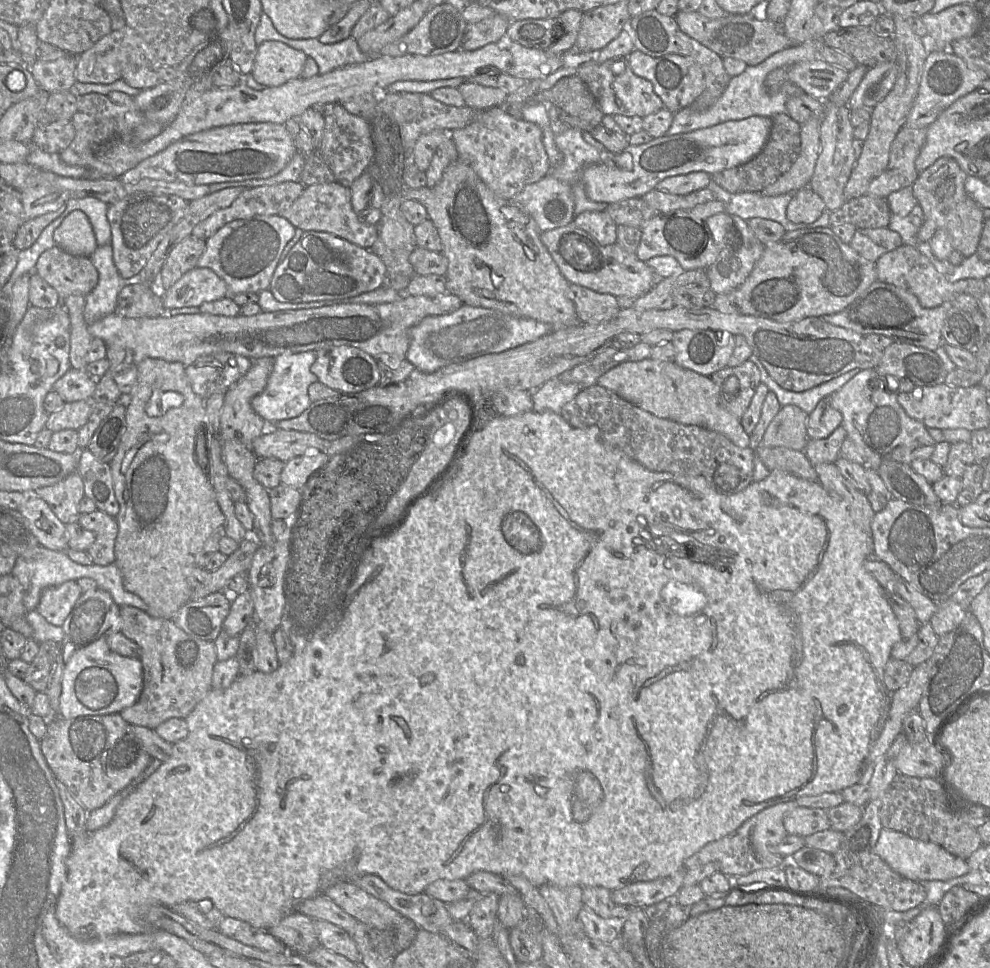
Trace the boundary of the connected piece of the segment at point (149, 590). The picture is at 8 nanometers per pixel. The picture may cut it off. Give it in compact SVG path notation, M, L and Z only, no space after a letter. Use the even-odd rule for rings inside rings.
M145 358L136 363L137 382L126 405L126 428L120 440L116 455L109 463L116 500L119 504L119 512L115 517L118 524L118 534L115 540L115 564L119 568L124 588L139 596L148 607L148 614L171 620L177 611L192 599L193 588L188 584L184 569L193 566L197 554L202 550L208 537L218 529L223 529L224 515L218 505L216 494L210 482L207 472L200 465L197 455L197 443L201 435L205 437L206 411L204 399L198 396L192 389L185 373L185 365L180 362L168 362L157 358Z

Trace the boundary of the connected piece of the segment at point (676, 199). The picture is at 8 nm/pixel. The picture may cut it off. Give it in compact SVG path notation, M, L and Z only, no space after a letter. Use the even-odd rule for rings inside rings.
M708 187L687 195L674 195L653 189L641 198L658 213L667 213L690 209L711 201L714 199L714 194Z

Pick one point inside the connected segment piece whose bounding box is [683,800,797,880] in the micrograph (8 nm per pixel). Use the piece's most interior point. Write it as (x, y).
(746, 849)

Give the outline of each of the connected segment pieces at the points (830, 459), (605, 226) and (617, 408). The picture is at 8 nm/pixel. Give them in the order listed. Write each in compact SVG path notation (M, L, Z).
M843 425L836 428L827 438L808 441L804 453L812 466L834 463L840 456L841 445L847 437Z
M585 211L576 215L573 224L589 233L602 245L612 245L617 242L617 225L607 211Z
M598 383L582 388L572 400L563 405L560 414L572 427L596 426L601 440L606 445L624 452L648 470L703 477L712 489L722 495L739 493L753 482L755 451L750 447L740 448L726 436L701 426L685 425L659 418Z

